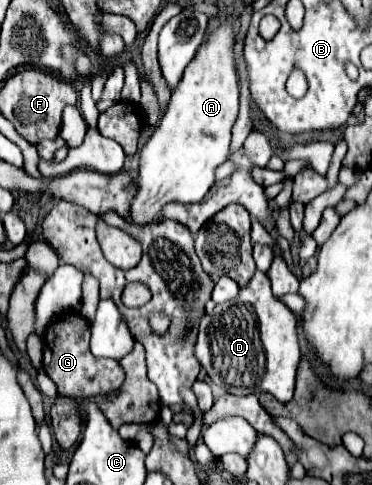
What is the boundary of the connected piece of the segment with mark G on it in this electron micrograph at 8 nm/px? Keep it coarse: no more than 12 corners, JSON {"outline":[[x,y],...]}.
{"outline":[[63,315],[42,337],[59,395],[117,391],[119,361],[90,351],[90,323]]}

